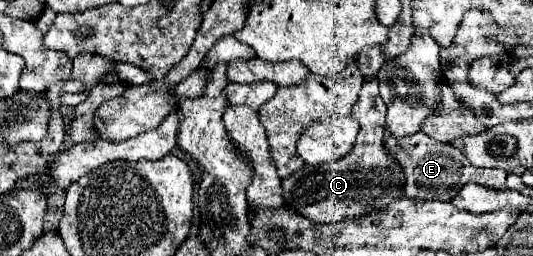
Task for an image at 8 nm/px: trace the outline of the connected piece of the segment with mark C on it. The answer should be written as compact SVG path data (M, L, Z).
M376 78L366 80L356 106L352 108L352 118L360 122L360 132L354 150L348 156L340 158L336 164L316 168L304 166L290 178L282 180L286 202L296 202L296 212L308 218L310 222L334 224L344 218L364 216L368 214L368 210L388 206L394 198L400 198L404 194L404 174L402 166L396 164L396 160L384 152L384 116L386 106L378 94L378 82Z

